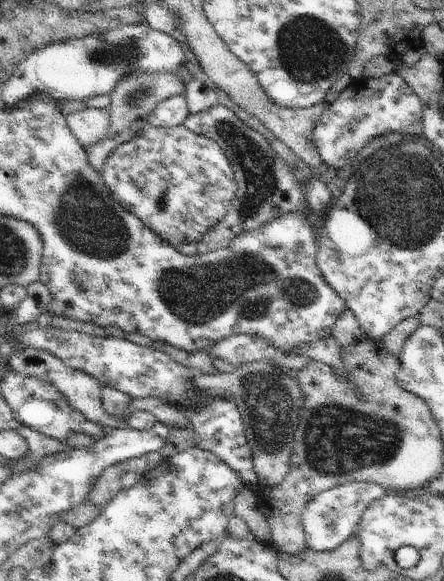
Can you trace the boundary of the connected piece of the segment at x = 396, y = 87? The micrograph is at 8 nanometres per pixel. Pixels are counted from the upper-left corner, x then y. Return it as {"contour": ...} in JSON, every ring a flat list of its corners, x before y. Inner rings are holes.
{"contour":[[396,71,385,74,380,78,357,79,341,94,337,101,334,101,327,108,327,111,316,123,314,141,325,163,334,169,347,170,351,169,359,151,375,137,397,131,401,135,416,135,418,139,423,138,423,117,423,108,419,96,411,89,409,84,403,82,402,77]]}

